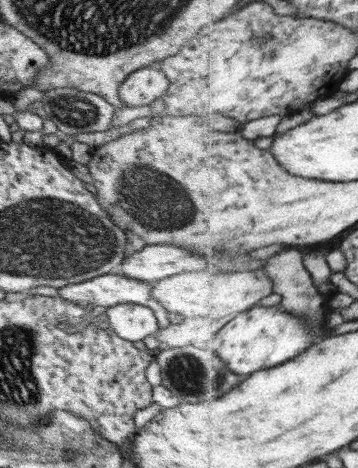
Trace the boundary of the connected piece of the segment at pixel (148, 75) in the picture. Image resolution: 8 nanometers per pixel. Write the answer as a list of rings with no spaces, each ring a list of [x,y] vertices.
[[[149,67],[139,68],[122,82],[118,89],[118,96],[124,106],[141,107],[154,103],[161,98],[169,88],[169,80],[160,69]]]

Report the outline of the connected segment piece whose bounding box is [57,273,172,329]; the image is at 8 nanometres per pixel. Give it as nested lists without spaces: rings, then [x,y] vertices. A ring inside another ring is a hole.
[[[103,274],[102,276],[91,278],[90,280],[69,284],[68,286],[57,289],[59,290],[60,298],[79,304],[79,306],[83,308],[93,305],[106,307],[108,309],[117,304],[140,304],[153,310],[160,329],[166,328],[168,325],[172,324],[172,320],[170,319],[171,314],[153,297],[152,284],[141,280],[131,279],[122,274]]]

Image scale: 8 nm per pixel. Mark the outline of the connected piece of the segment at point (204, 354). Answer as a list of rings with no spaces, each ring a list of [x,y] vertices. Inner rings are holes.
[[[200,343],[178,348],[159,349],[154,353],[154,360],[162,369],[161,384],[170,388],[182,402],[218,400],[246,380],[246,376],[234,373],[216,350],[208,352]]]

